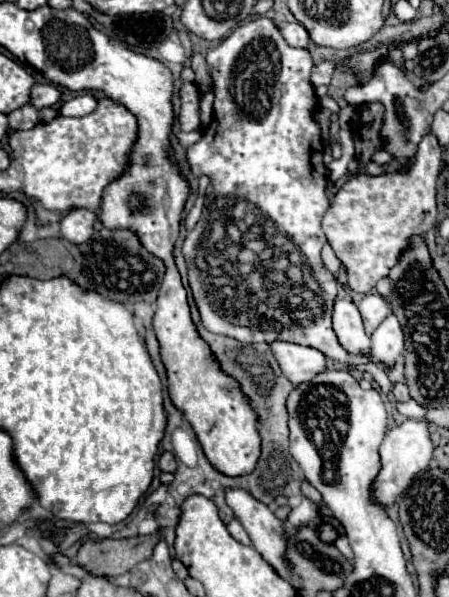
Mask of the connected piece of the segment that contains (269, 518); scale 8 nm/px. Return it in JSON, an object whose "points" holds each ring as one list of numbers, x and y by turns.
{"points":[[226,489,226,503,250,535,254,549,278,571,278,575,288,577,288,563,284,559,286,537,282,521,274,511,246,489]]}

